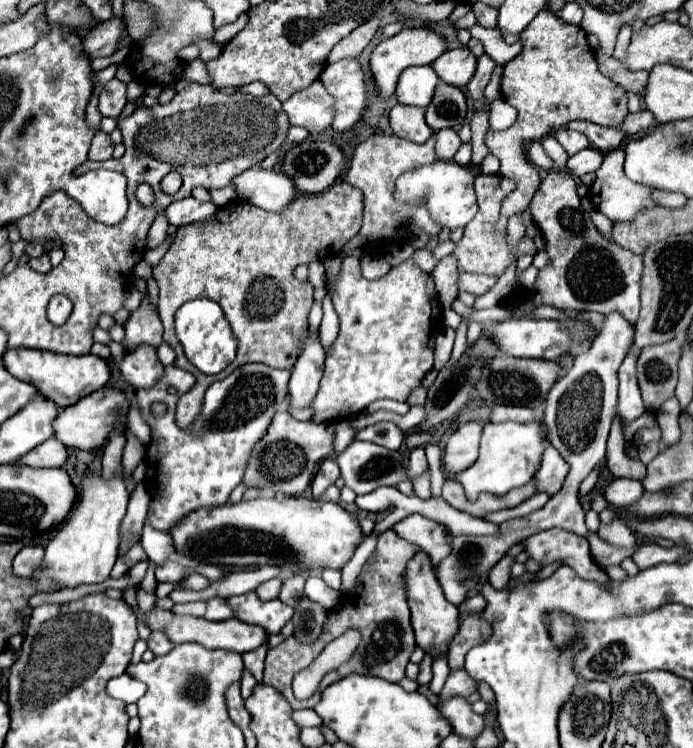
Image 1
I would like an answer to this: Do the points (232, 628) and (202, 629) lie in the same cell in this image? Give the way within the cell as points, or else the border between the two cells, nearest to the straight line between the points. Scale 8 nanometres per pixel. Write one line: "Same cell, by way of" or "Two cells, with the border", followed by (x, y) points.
Same cell, by way of (217, 629)

